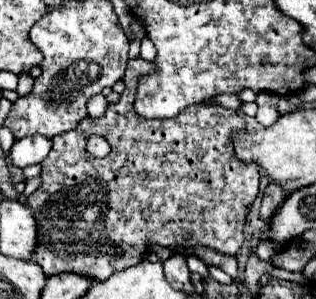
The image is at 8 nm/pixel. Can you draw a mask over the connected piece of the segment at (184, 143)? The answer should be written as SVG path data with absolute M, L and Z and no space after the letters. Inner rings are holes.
M141 57L129 59L123 77L125 93L119 103L109 105L107 117L85 117L77 129L51 139L51 153L41 163L41 187L27 199L27 207L31 207L37 223L33 261L43 267L47 277L77 273L93 281L105 281L113 273L141 263L151 241L161 247L203 245L225 255L235 255L245 243L245 211L249 211L259 195L259 171L255 171L255 167L243 167L231 147L231 131L245 129L243 119L237 111L217 103L187 107L187 111L175 119L143 119L135 115L135 91L129 89L137 87L143 71L151 71L149 63L151 61ZM93 133L103 135L111 145L111 153L103 159L93 159L85 151L85 141Z

